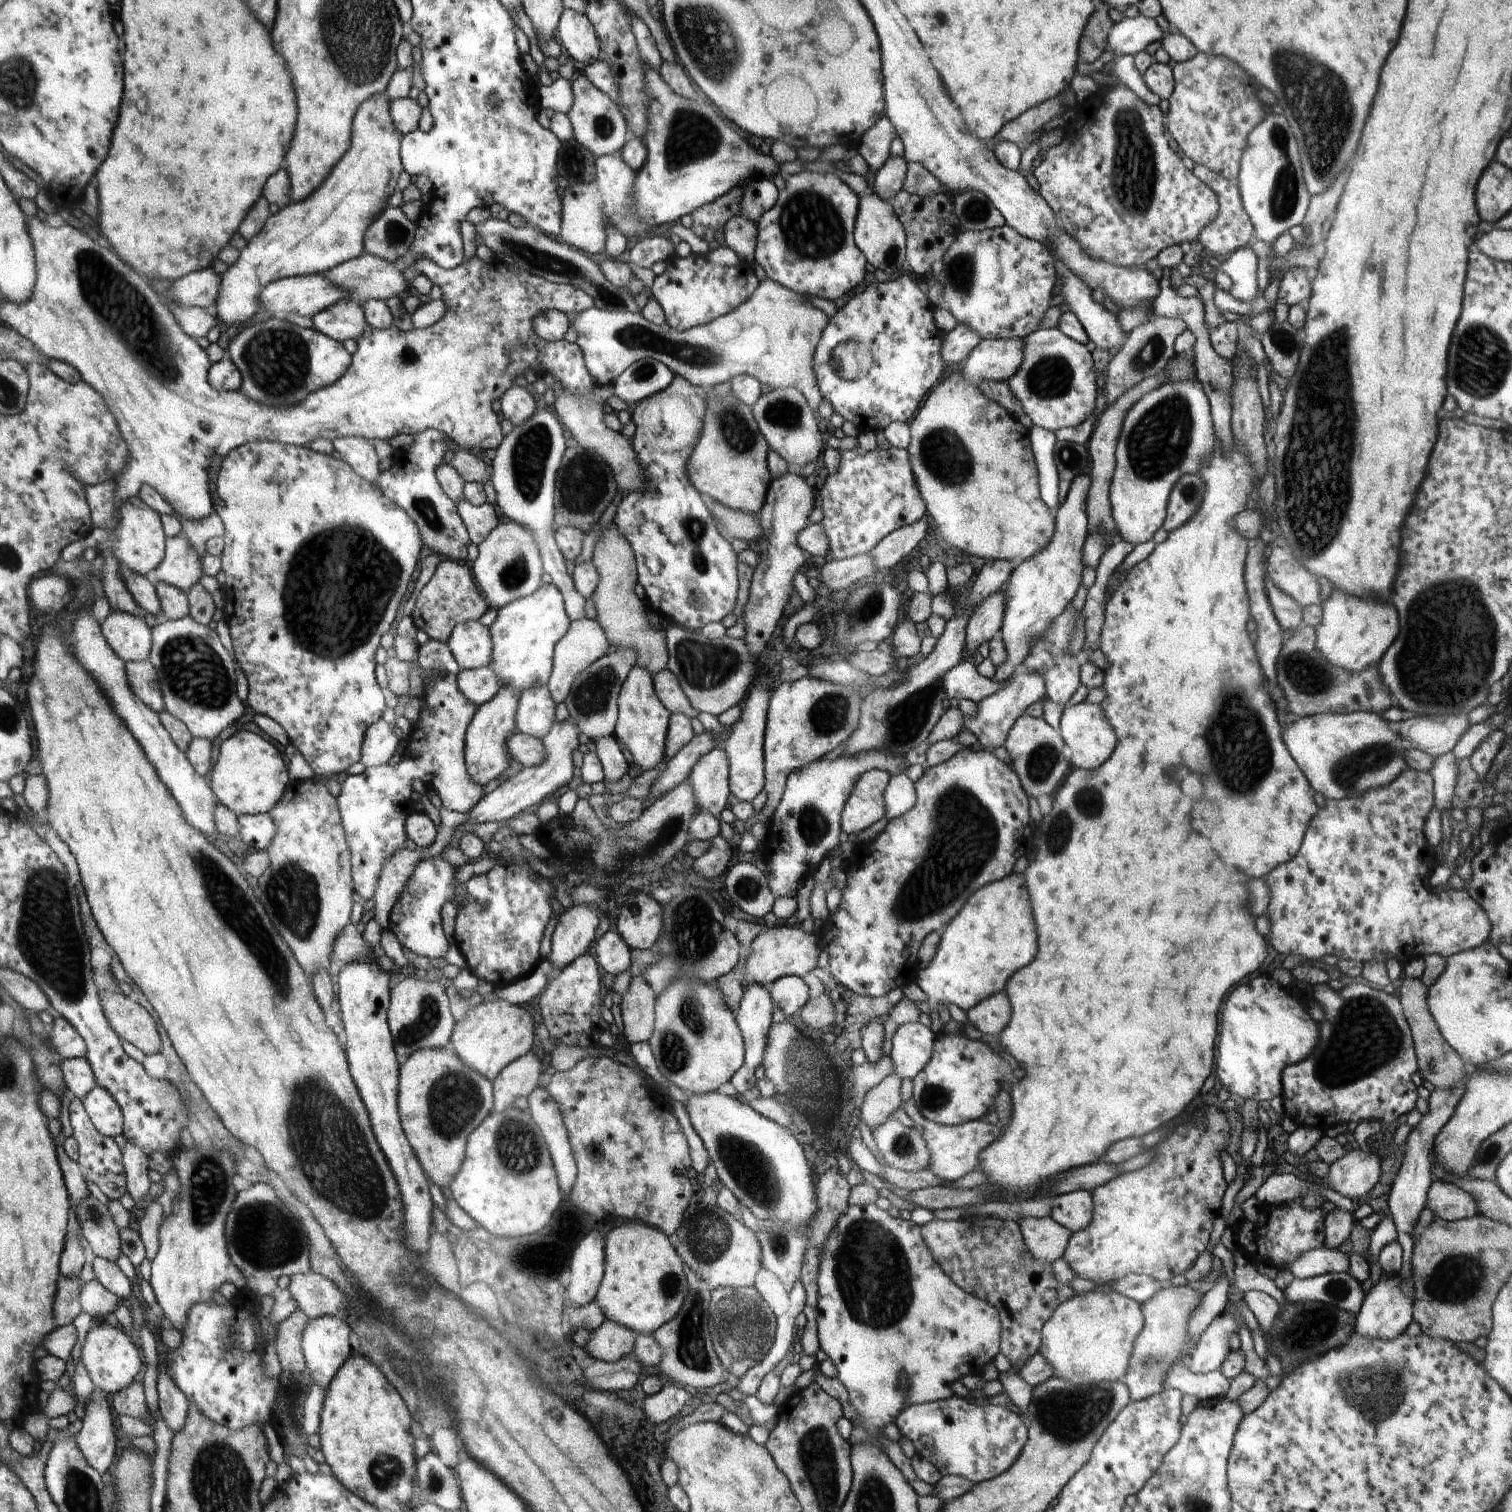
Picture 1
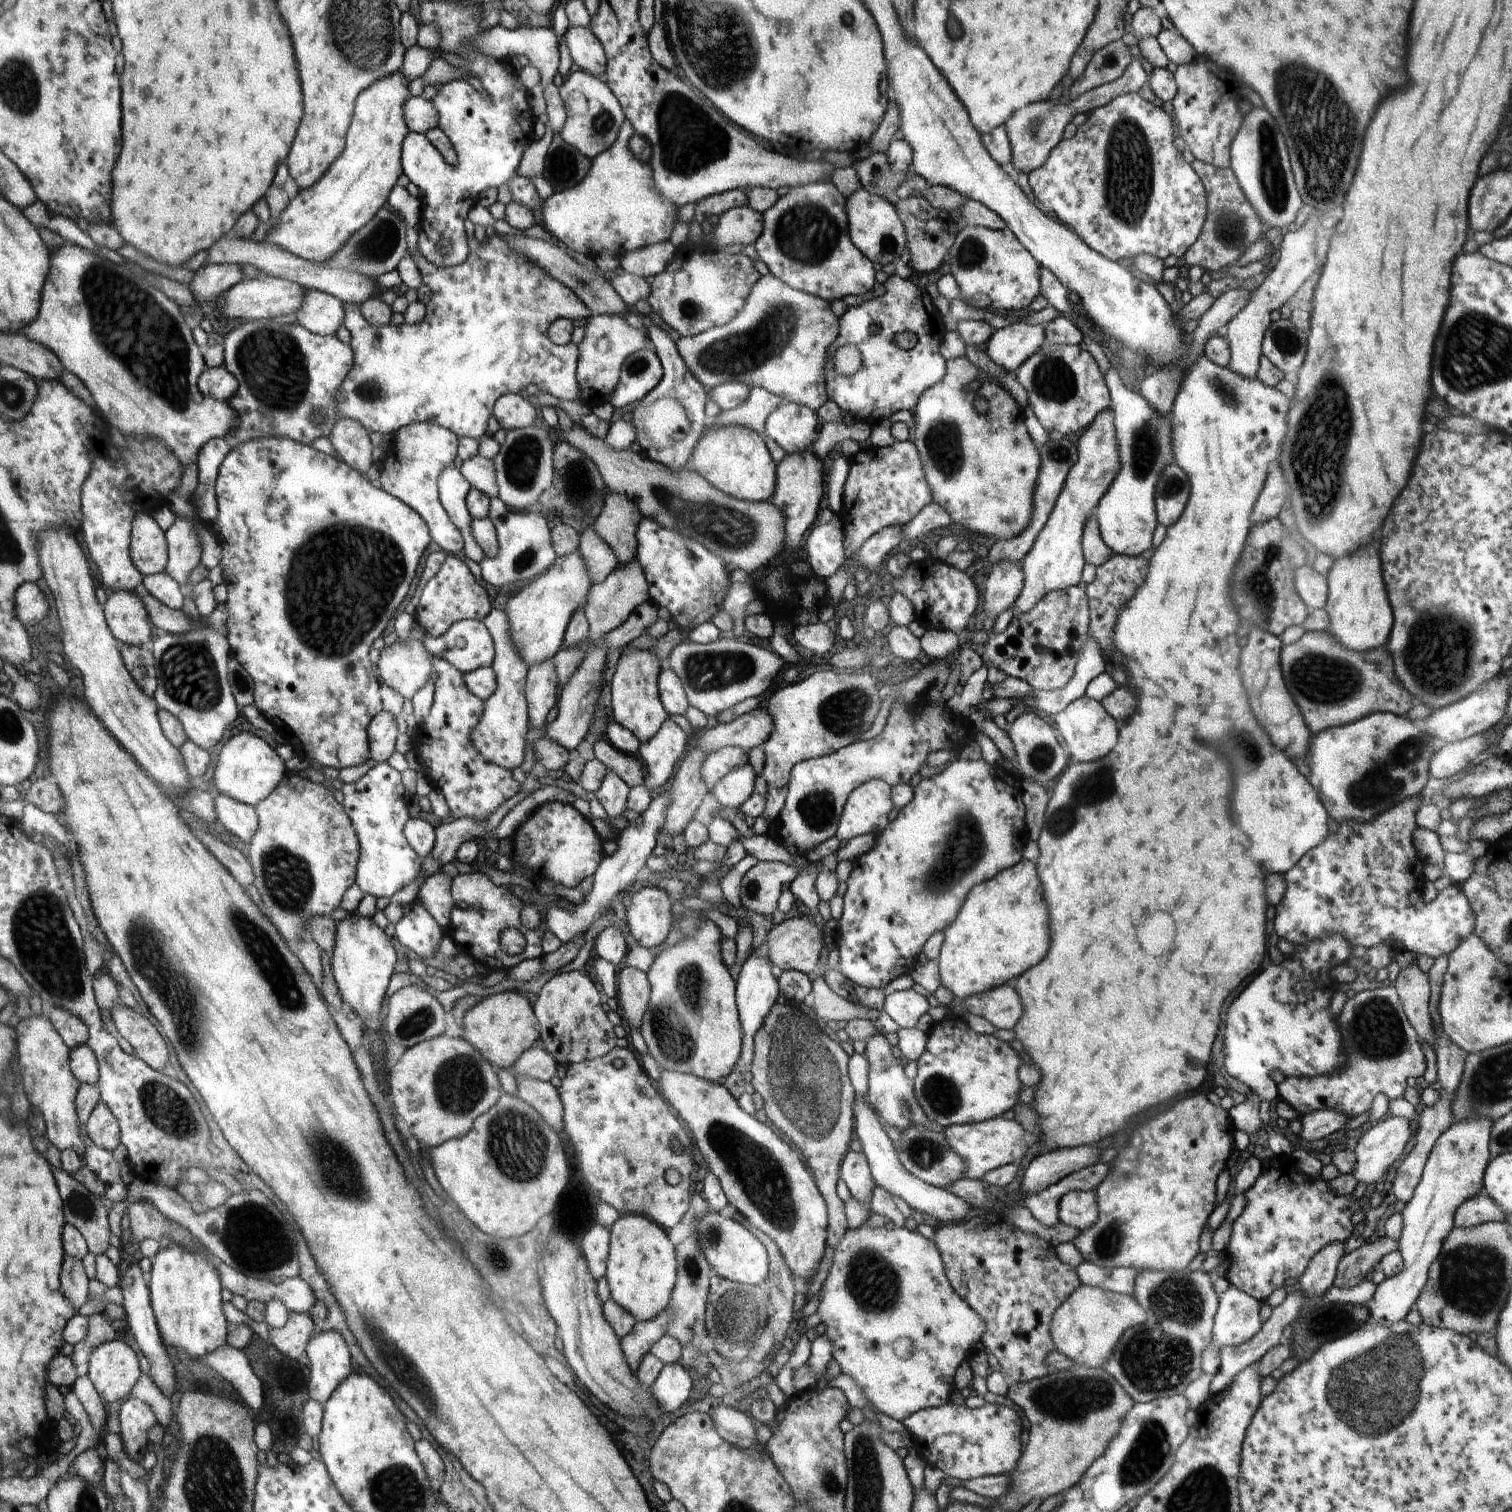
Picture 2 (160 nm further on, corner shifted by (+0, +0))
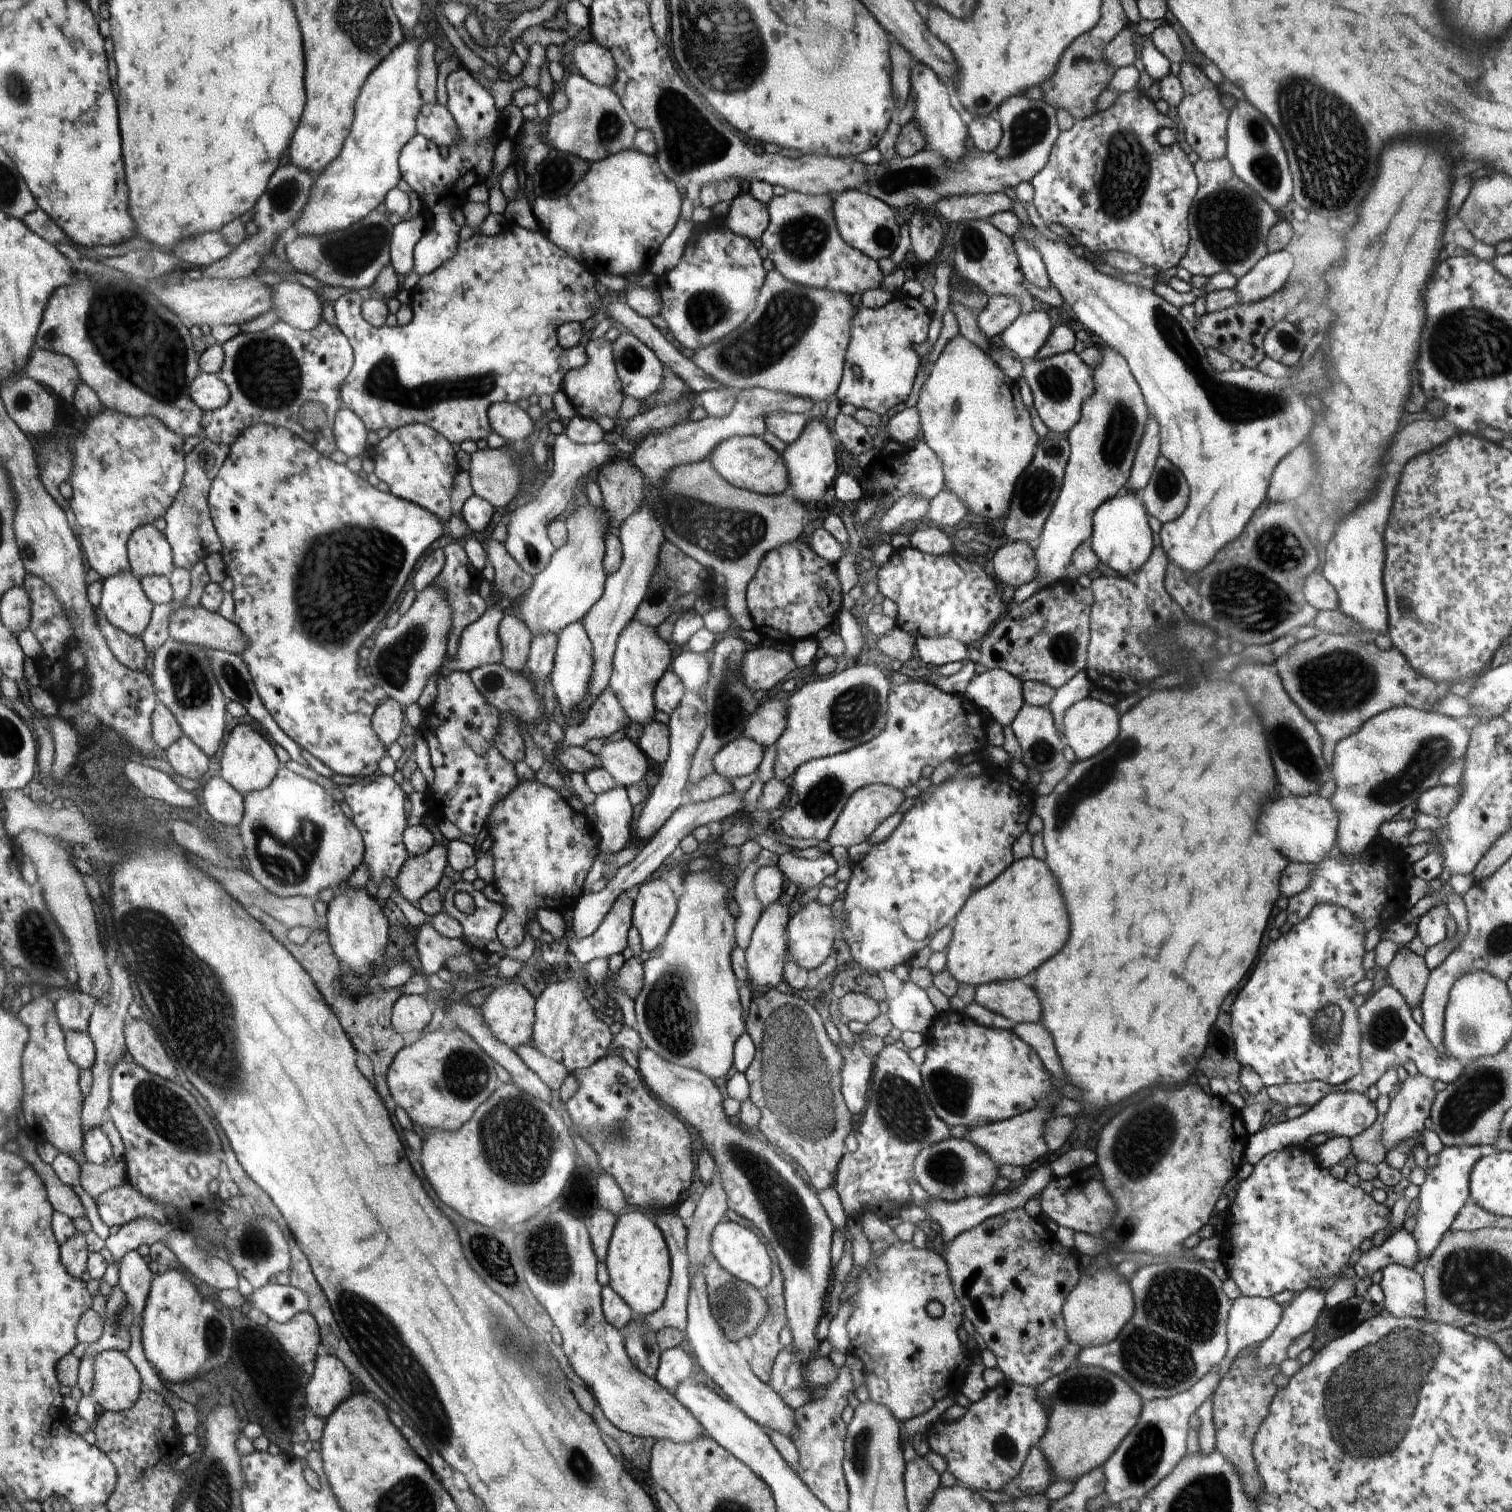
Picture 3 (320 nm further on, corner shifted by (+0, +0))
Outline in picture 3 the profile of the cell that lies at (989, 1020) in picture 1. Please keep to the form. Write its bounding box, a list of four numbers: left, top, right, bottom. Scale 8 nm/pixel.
[973,980,1042,1023]

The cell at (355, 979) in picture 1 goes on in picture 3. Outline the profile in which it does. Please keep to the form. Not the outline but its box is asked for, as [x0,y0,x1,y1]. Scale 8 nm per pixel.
[323,881,388,976]

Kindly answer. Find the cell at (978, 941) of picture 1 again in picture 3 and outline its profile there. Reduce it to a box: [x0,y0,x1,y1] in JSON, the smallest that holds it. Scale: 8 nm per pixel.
[945,856,1070,988]

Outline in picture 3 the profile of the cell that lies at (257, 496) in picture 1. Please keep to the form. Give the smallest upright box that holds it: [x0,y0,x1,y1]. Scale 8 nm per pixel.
[209,424,447,780]

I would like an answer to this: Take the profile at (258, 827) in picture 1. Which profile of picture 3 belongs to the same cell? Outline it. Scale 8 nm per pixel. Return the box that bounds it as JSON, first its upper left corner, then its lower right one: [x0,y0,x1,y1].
[202,775,244,828]

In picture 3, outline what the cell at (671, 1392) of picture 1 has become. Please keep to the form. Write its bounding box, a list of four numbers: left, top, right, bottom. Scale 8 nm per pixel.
[653,1345,694,1393]

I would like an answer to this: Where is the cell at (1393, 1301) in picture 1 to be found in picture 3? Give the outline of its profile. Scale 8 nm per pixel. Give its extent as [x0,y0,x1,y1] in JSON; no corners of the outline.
[1406,1144,1482,1261]

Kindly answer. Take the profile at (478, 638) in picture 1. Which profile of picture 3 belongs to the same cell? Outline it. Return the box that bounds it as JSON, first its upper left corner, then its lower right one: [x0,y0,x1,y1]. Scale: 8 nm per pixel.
[444,579,505,672]

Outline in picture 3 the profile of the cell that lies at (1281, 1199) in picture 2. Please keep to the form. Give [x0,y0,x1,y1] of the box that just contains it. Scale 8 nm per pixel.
[1220,1143,1390,1298]

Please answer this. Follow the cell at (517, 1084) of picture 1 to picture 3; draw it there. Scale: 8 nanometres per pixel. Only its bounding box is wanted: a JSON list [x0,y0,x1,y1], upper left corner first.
[514,1044,569,1092]

